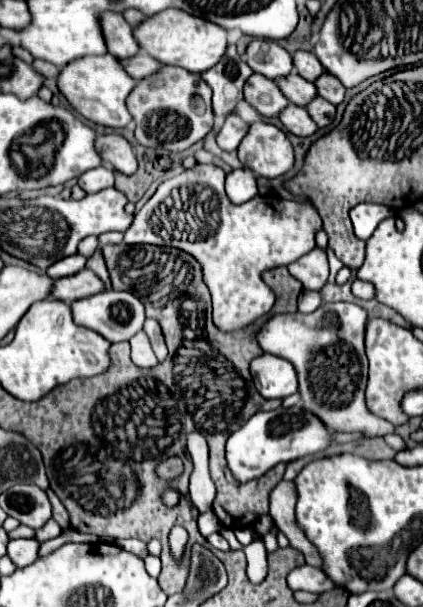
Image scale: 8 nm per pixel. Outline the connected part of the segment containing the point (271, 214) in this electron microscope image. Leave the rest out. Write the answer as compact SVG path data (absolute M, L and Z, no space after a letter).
M196 164L194 168L190 168L190 170L184 170L180 176L176 176L176 178L172 178L170 182L166 182L166 186L164 186L164 196L166 194L170 194L174 188L194 188L192 184L200 184L202 188L210 188L212 190L212 194L210 194L210 200L200 200L200 202L178 202L178 212L176 212L176 208L174 208L174 204L176 202L172 202L172 206L168 206L168 202L162 202L162 198L158 198L158 196L152 196L152 202L148 200L144 206L142 206L142 210L140 212L136 212L134 214L134 222L130 224L130 228L124 232L124 242L126 244L156 244L156 246L174 246L174 248L178 248L178 250L184 250L184 252L188 252L190 256L194 256L198 262L200 262L200 266L202 266L202 276L204 276L204 282L206 282L206 286L208 286L208 290L210 290L210 294L212 294L212 306L214 306L214 324L220 328L220 330L234 330L234 328L242 328L242 326L246 326L246 324L250 324L252 320L256 320L258 316L262 316L262 314L266 314L270 308L272 308L272 304L274 304L274 292L270 289L270 287L262 280L262 272L264 270L270 270L270 268L278 268L278 266L286 266L286 264L290 264L290 262L294 262L294 260L298 260L300 256L304 256L304 254L308 254L314 246L316 246L316 242L314 242L314 236L316 236L316 232L322 228L322 220L320 220L320 216L318 216L318 210L312 206L312 202L296 202L296 200L280 200L280 198L276 198L276 196L254 196L252 200L248 200L248 202L244 202L244 204L232 204L230 202L230 198L226 196L226 192L224 192L224 170L222 168L218 168L218 166L214 166L214 164Z

